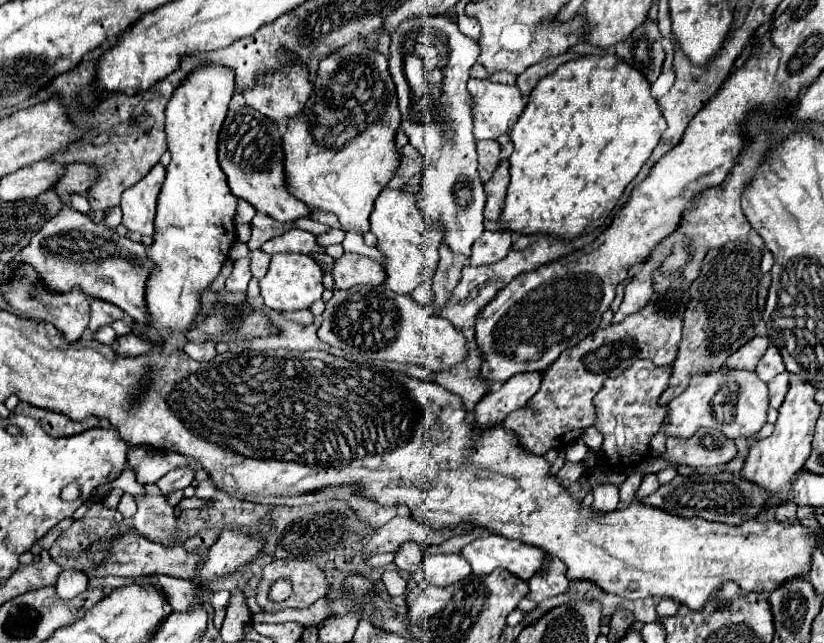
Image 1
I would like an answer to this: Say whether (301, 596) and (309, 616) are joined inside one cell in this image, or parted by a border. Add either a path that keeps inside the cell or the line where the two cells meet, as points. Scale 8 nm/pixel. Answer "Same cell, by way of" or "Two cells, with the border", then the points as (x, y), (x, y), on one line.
Two cells, with the border (262, 610), (264, 612), (278, 612), (285, 608), (301, 610), (311, 606), (317, 598), (324, 598)

